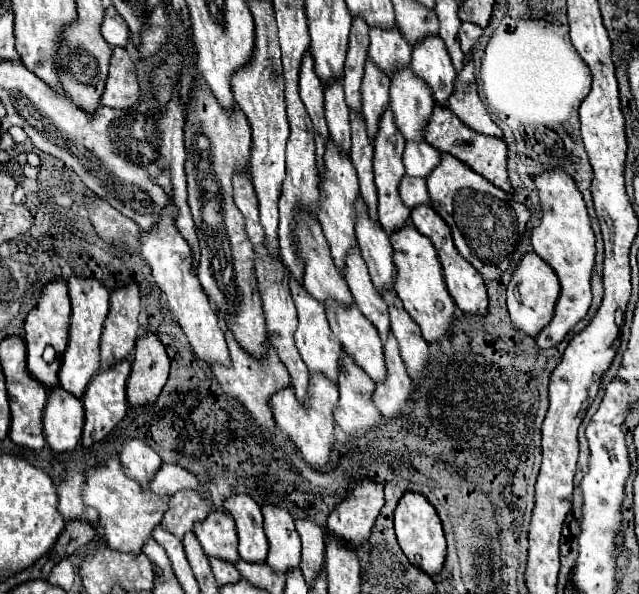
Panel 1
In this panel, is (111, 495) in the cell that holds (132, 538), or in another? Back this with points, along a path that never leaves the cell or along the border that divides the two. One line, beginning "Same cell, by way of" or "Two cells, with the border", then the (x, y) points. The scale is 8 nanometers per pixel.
Same cell, by way of (117, 517)

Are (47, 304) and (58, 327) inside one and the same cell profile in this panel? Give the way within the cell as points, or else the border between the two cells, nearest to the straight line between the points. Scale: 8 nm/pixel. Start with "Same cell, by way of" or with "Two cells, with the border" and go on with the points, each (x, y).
Same cell, by way of (47, 318)

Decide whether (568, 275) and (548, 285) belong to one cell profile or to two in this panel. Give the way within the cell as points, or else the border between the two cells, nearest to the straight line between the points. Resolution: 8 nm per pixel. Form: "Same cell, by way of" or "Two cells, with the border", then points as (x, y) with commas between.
Two cells, with the border (531, 249), (552, 267), (552, 270), (556, 272), (556, 276), (558, 276), (561, 286), (560, 297), (556, 302), (552, 320), (535, 337)

